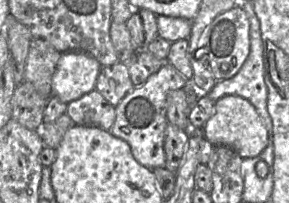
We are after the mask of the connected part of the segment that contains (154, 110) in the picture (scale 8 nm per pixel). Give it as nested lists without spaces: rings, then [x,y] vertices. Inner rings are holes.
[[[164,61],[156,73],[150,75],[140,86],[133,86],[115,106],[115,121],[108,131],[125,140],[134,158],[146,168],[153,170],[166,165],[164,151],[165,130],[168,124],[166,96],[172,90],[183,89],[187,81],[168,61]]]

